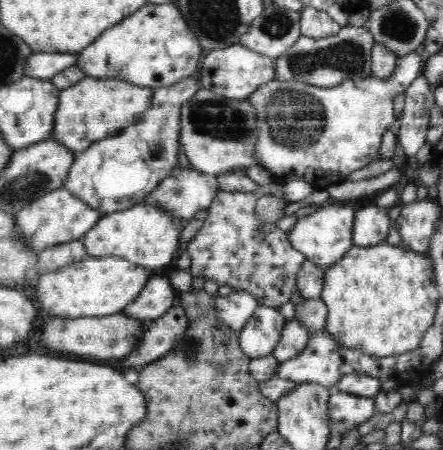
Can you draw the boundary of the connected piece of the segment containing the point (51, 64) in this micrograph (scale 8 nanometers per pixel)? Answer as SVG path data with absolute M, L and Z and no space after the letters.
M35 53L27 60L25 73L32 78L50 80L55 74L61 73L64 69L77 66L79 53Z

